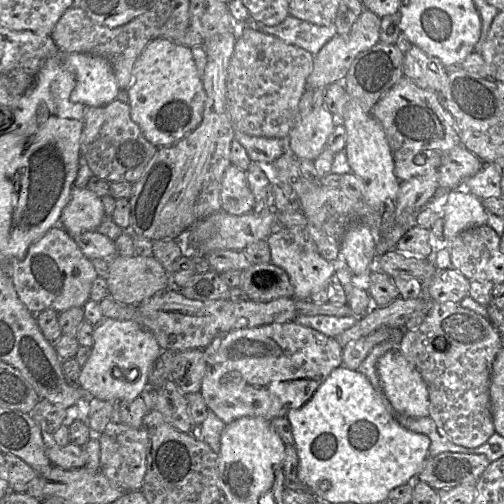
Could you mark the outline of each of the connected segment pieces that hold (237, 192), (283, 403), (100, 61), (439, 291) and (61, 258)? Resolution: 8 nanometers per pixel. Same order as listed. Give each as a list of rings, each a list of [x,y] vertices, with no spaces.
[[[229,166],[224,172],[221,191],[221,212],[240,216],[253,211],[254,195],[249,187],[247,172]]]
[[[294,321],[233,330],[216,337],[203,350],[206,372],[200,393],[208,409],[225,424],[241,417],[263,417],[272,421],[305,405],[329,374],[342,365],[342,352],[343,347],[334,337]]]
[[[87,53],[63,55],[64,64],[76,79],[70,95],[72,102],[97,107],[116,99],[119,86],[113,67],[107,59]]]
[[[452,268],[439,270],[429,286],[429,295],[434,301],[460,304],[469,295],[470,280]]]
[[[61,226],[52,227],[33,242],[23,259],[10,262],[8,273],[12,278],[19,299],[34,315],[44,310],[53,310],[60,313],[72,307],[83,308],[89,300],[92,284],[98,277],[91,260],[82,254],[73,238]]]

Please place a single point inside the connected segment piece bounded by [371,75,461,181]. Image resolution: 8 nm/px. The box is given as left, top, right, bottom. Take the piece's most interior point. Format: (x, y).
(420, 131)

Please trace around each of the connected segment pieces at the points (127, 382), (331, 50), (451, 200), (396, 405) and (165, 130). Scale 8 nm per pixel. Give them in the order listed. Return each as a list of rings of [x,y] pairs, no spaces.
[[[105,318],[94,327],[92,338],[89,357],[79,375],[79,387],[84,394],[117,401],[132,401],[141,396],[161,351],[153,333],[134,321]]]
[[[365,9],[347,34],[337,34],[329,40],[314,56],[313,68],[307,79],[307,89],[326,88],[328,85],[342,83],[356,57],[363,51],[380,42],[382,18]]]
[[[464,188],[438,190],[434,199],[440,200],[440,211],[444,216],[443,237],[447,242],[467,228],[488,224],[488,212],[482,200]]]
[[[400,347],[378,360],[377,372],[384,396],[394,410],[409,417],[429,416],[428,388]]]
[[[150,41],[135,62],[132,81],[126,89],[131,119],[156,147],[170,146],[192,133],[203,118],[206,93],[191,48],[174,41]]]

